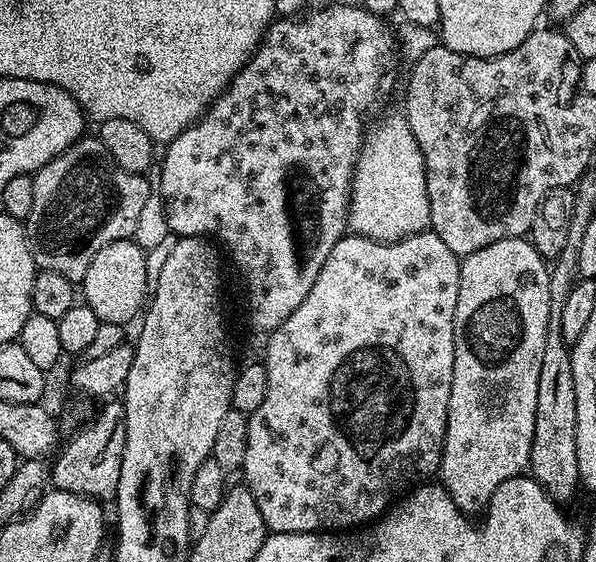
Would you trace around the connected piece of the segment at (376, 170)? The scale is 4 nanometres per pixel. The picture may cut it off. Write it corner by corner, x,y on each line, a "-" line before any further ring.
396,114
365,133
346,207
347,229
376,242
397,242
423,234
432,224
422,152
418,148
418,140
414,140
414,132
410,132
407,118

